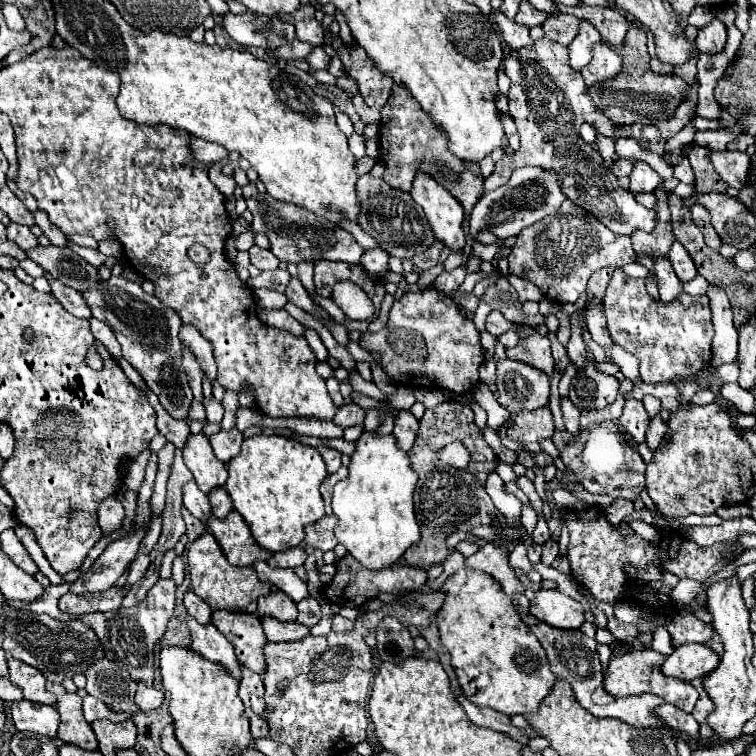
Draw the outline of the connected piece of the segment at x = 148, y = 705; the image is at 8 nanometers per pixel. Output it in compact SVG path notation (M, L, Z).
M138 682L138 692L136 692L136 704L142 712L148 712L148 710L156 710L164 700L164 694L162 690L156 690L156 688L148 688L144 682Z

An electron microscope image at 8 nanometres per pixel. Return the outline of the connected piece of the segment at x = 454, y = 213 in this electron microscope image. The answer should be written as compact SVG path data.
M418 172L410 190L414 202L422 206L434 234L454 252L464 250L466 236L462 230L464 210L456 198L452 198L430 174Z

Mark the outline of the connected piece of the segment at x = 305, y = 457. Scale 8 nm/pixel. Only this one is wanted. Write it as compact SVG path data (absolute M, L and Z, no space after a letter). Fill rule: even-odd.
M252 436L242 442L240 456L228 462L228 480L224 488L232 498L234 510L242 514L242 518L250 526L254 540L270 552L282 552L298 546L304 540L304 526L324 516L324 502L318 488L326 476L326 464L322 462L322 456L316 448L282 436Z

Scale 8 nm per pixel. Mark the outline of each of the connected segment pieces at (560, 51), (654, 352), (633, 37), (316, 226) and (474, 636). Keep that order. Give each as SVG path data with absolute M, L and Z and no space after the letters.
M542 38L534 42L530 50L520 50L512 56L506 56L504 64L506 74L512 80L508 100L510 114L520 134L520 150L512 158L506 156L506 162L496 164L494 174L484 182L484 190L490 192L506 184L512 170L516 168L552 168L564 180L562 192L574 204L594 214L614 234L630 236L634 230L644 230L650 234L656 226L656 212L638 204L630 190L620 188L616 176L606 168L604 160L594 150L586 150L586 144L580 136L580 126L586 120L596 120L596 116L602 114L590 98L582 74L570 68L568 48L548 38Z
M614 270L604 294L603 306L610 338L640 360L642 380L646 384L692 378L710 364L714 326L706 296L690 296L682 292L682 302L656 302L648 296L642 278L630 278L622 270Z
M632 26L626 34L624 44L620 74L614 80L608 80L608 88L600 88L602 96L598 98L596 106L618 126L672 118L678 104L684 100L688 84L676 74L658 74L650 70L647 37L641 27Z
M258 192L256 196L248 198L248 210L254 216L252 230L262 232L270 238L272 252L280 262L318 262L318 260L338 260L338 262L348 262L348 264L358 264L364 248L354 240L350 232L344 228L328 222L326 218L318 218L310 210L304 210L300 206L294 206L290 202L282 202L272 198L266 192Z
M464 568L458 574L450 576L444 582L442 590L446 592L446 600L436 616L436 624L440 630L440 640L450 652L452 668L458 676L464 696L480 708L488 706L508 716L536 712L540 702L546 698L546 694L550 694L558 676L552 674L546 652L542 650L542 644L538 642L538 638L534 638L530 628L522 622L510 596L504 594L500 584L490 574L484 574L472 568Z

